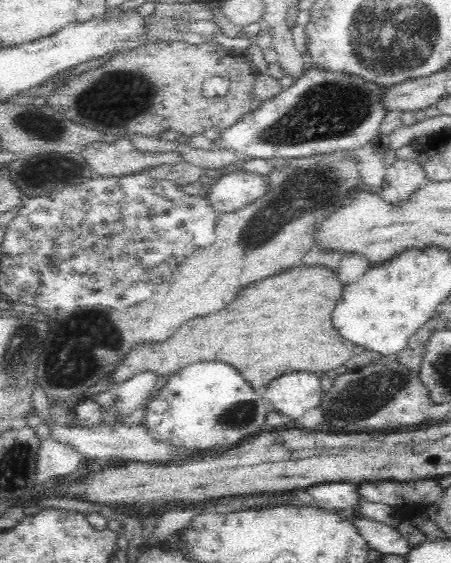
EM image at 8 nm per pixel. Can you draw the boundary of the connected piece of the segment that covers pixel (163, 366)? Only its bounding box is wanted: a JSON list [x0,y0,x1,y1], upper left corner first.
[110,263,365,389]

